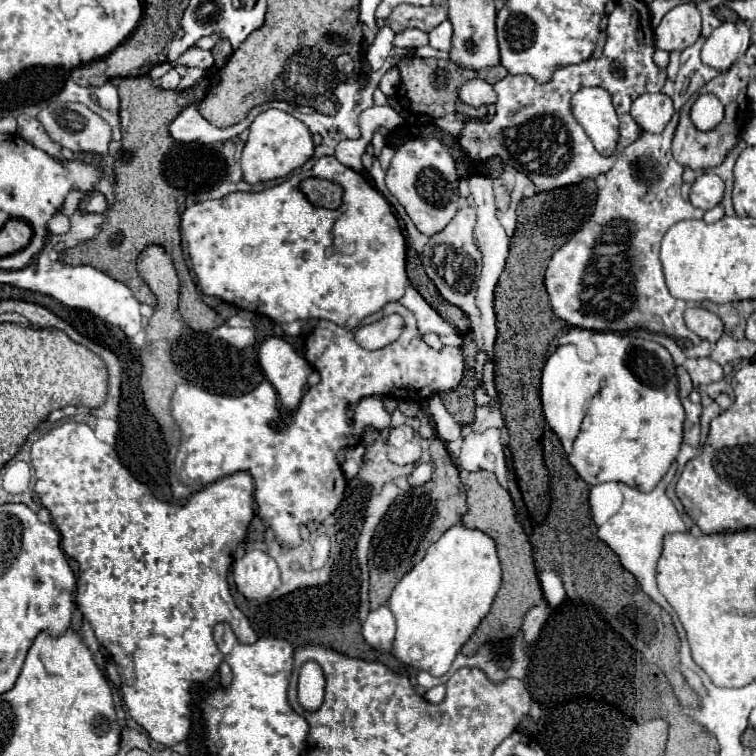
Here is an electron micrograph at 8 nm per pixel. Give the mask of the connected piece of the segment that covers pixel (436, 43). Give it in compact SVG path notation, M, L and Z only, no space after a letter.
M444 21L440 23L438 27L434 27L430 33L430 47L438 49L438 51L448 51L450 49L450 41L452 41L452 23L450 21Z

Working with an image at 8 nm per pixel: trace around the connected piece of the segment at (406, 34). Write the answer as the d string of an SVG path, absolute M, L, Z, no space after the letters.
M406 29L394 37L394 47L402 49L416 49L426 43L426 35L420 29Z

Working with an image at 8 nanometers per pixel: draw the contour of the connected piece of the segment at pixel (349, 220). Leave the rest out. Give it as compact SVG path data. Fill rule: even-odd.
M322 157L316 161L312 171L294 175L282 185L264 189L260 193L232 193L216 201L194 203L182 213L180 231L183 241L188 245L198 285L206 295L220 297L246 311L266 315L276 323L328 319L346 329L358 329L364 317L380 311L390 301L398 301L408 285L406 239L388 201L372 185L368 185L360 173L344 167L336 157ZM308 177L328 179L340 185L344 191L340 207L324 209L312 205L300 191L300 183ZM332 235L334 253L330 257L328 249L332 247ZM342 245L354 245L354 257L340 253Z

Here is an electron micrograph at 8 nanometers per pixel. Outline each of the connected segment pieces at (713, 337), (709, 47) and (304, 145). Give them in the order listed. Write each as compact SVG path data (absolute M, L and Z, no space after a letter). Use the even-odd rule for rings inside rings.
M688 307L684 311L684 319L686 319L686 325L706 341L716 343L720 339L720 335L724 333L720 317L702 307Z
M742 21L722 23L706 39L702 47L702 61L724 73L740 57L740 53L748 49L748 45L750 45L750 29Z
M268 109L260 113L250 125L250 135L242 151L242 163L237 157L234 163L229 165L228 178L232 182L238 182L244 177L244 181L252 185L280 179L290 175L294 169L302 167L312 157L312 153L314 153L314 143L308 127L280 109Z

